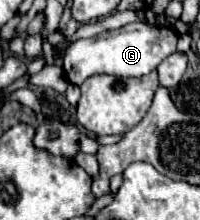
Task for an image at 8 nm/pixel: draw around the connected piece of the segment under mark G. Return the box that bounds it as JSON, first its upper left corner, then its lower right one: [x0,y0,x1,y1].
[65,22,177,84]

